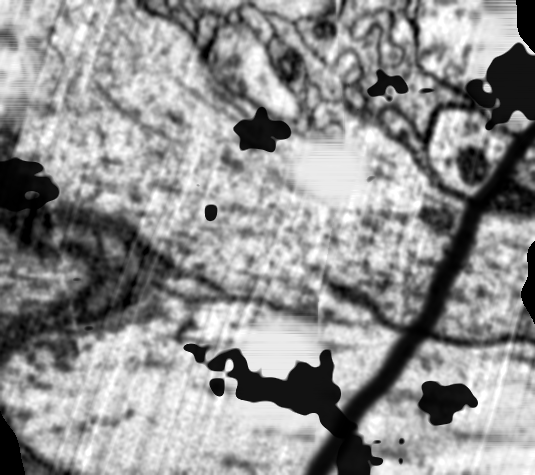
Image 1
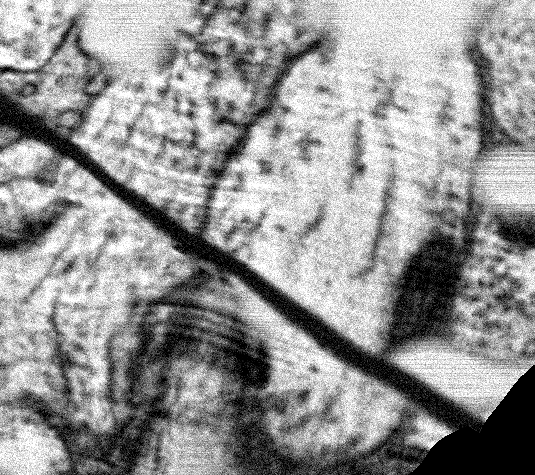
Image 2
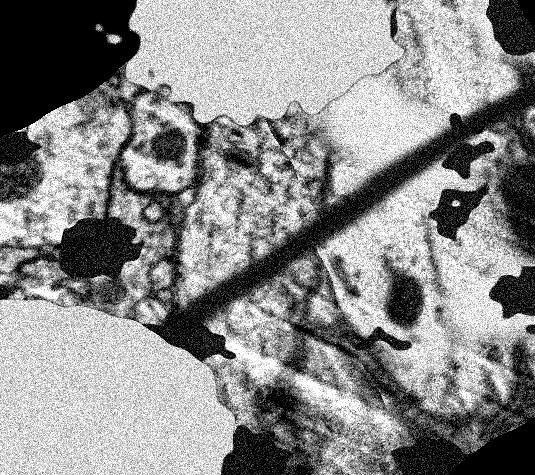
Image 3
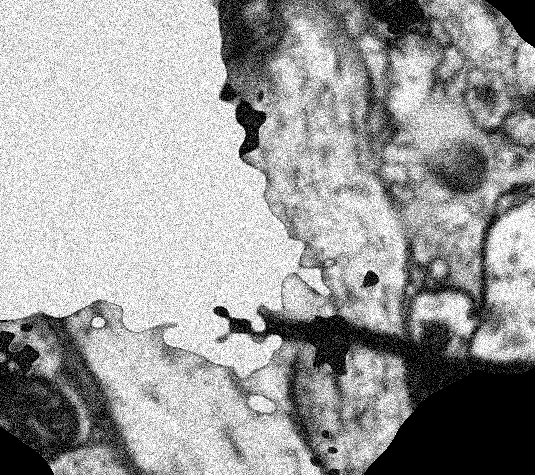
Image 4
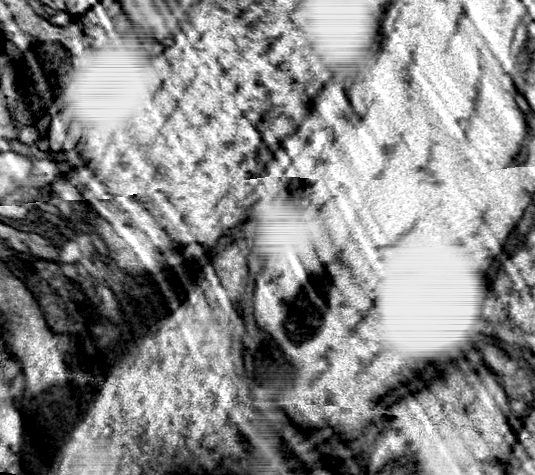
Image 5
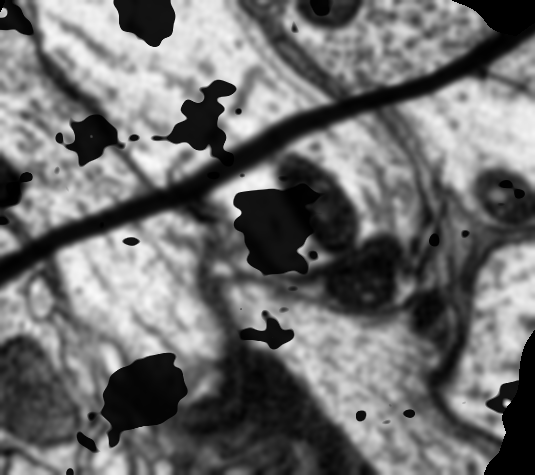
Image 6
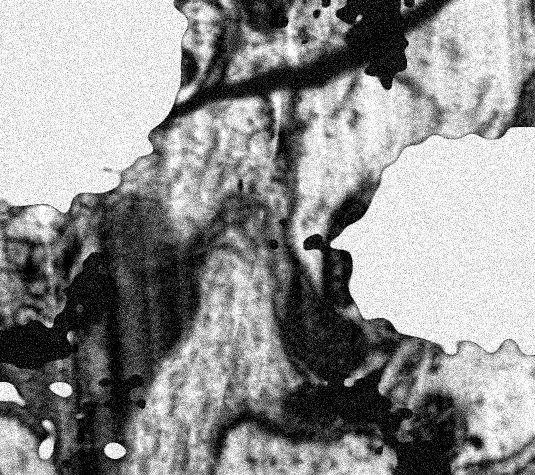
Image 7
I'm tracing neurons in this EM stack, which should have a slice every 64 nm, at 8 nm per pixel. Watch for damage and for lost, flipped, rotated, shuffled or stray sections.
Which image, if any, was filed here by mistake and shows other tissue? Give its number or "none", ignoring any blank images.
none

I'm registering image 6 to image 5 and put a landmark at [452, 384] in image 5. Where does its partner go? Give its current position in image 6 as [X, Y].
[429, 119]

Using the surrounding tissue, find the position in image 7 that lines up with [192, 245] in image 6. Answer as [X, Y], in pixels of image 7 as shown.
[251, 205]

